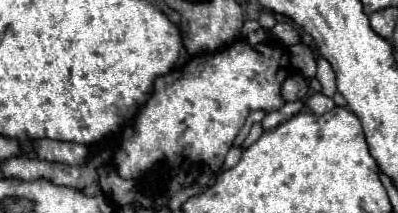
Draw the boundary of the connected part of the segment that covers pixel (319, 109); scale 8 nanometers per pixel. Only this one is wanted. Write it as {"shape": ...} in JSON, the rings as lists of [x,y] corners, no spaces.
{"shape":[[[314,93],[312,97],[306,99],[306,107],[316,115],[324,115],[326,111],[330,111],[334,107],[334,101],[332,101],[332,97],[326,97],[322,93]]]}

